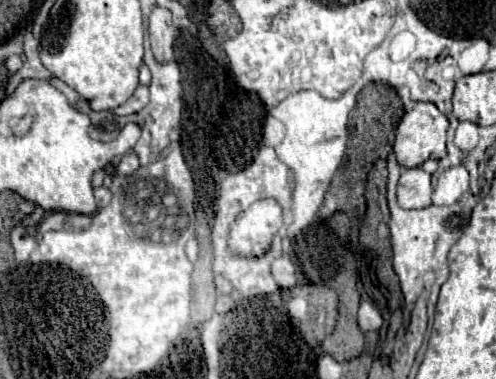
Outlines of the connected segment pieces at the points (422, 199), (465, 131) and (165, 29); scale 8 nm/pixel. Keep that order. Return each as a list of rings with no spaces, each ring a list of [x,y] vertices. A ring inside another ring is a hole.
[[[422,168],[402,170],[400,182],[398,182],[400,208],[426,208],[432,204],[430,194],[432,194],[430,174],[426,174]]]
[[[460,122],[454,142],[464,154],[468,154],[478,144],[478,126],[472,122]]]
[[[156,8],[150,16],[148,22],[150,28],[150,46],[154,52],[154,58],[160,64],[168,64],[174,60],[174,24],[172,24],[172,14],[166,8]]]

